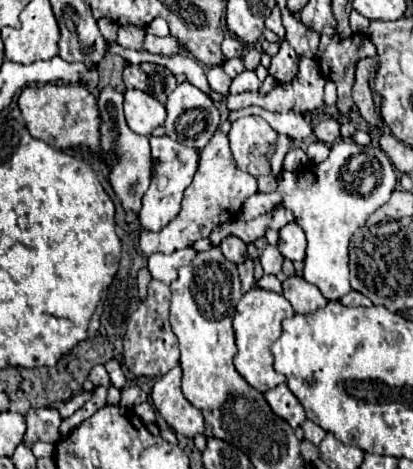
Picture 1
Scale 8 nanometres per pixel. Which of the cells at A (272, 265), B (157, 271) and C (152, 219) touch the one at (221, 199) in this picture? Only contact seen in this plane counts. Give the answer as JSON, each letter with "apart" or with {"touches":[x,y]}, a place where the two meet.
{"A":"apart","B":{"touches":[168,253]},"C":{"touches":[180,201]}}

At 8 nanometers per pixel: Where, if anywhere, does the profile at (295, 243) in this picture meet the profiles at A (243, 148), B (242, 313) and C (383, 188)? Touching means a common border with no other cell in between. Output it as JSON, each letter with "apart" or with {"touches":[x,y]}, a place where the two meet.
{"A":"apart","B":"apart","C":{"touches":[305,238]}}

